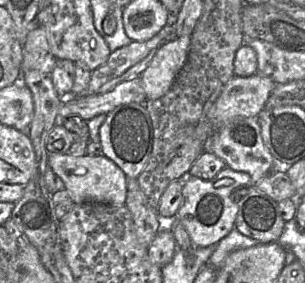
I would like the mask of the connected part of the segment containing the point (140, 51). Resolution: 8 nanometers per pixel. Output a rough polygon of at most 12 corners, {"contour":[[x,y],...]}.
{"contour":[[164,26],[148,40],[111,52],[92,71],[83,96],[105,93],[140,76],[174,38]]}

